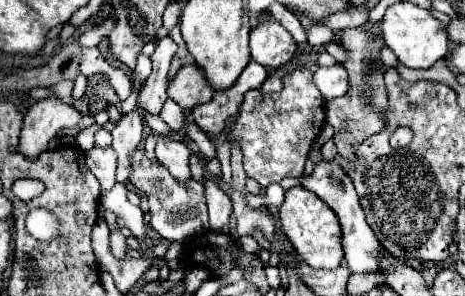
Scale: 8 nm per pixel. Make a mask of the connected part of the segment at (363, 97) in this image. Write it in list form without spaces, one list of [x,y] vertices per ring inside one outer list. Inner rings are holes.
[[[363,24],[359,28],[347,28],[341,32],[341,44],[349,50],[347,62],[343,62],[347,74],[349,74],[349,90],[345,96],[329,100],[327,102],[327,122],[333,126],[335,144],[339,150],[339,156],[349,160],[353,166],[357,166],[355,150],[357,146],[377,130],[381,130],[383,120],[377,112],[385,108],[385,82],[381,80],[381,72],[385,72],[383,62],[379,60],[379,48],[381,48],[381,36],[377,30],[379,24]]]

